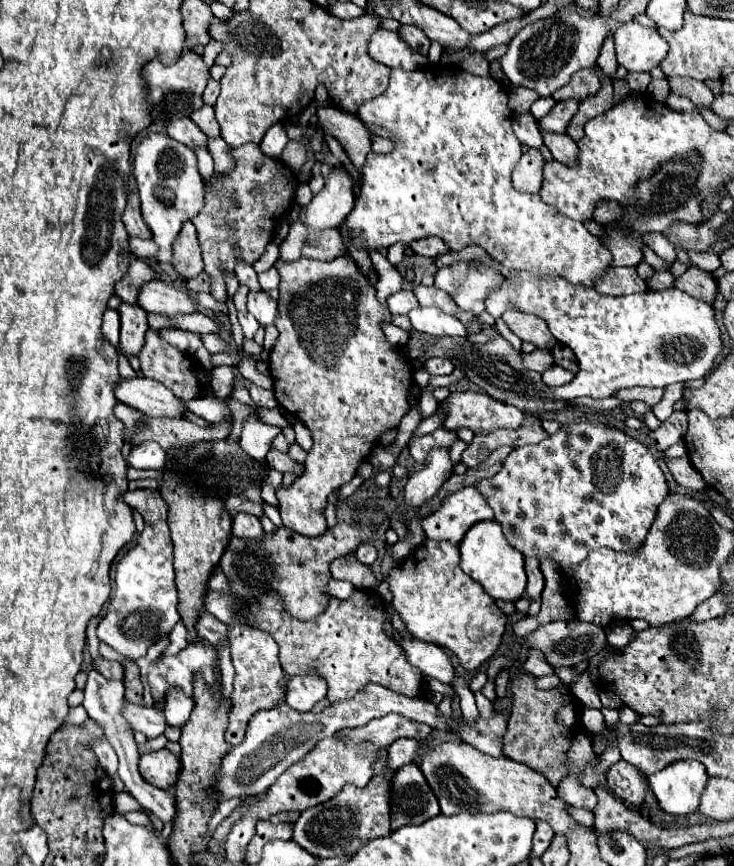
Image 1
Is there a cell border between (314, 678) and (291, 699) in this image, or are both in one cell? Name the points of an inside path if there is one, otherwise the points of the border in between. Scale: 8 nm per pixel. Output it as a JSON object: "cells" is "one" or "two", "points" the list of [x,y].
{"cells":"one","points":[[306,694]]}

